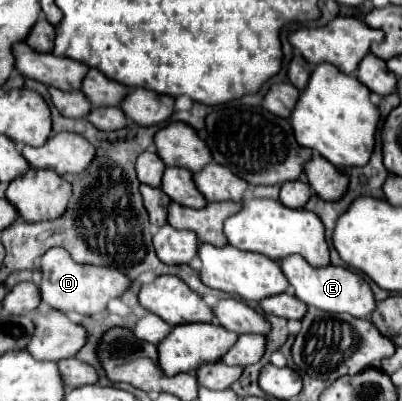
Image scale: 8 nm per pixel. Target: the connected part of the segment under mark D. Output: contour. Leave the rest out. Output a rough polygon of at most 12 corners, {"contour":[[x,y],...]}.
{"contour":[[41,257],[41,301],[81,315],[105,311],[129,287],[117,269]]}

